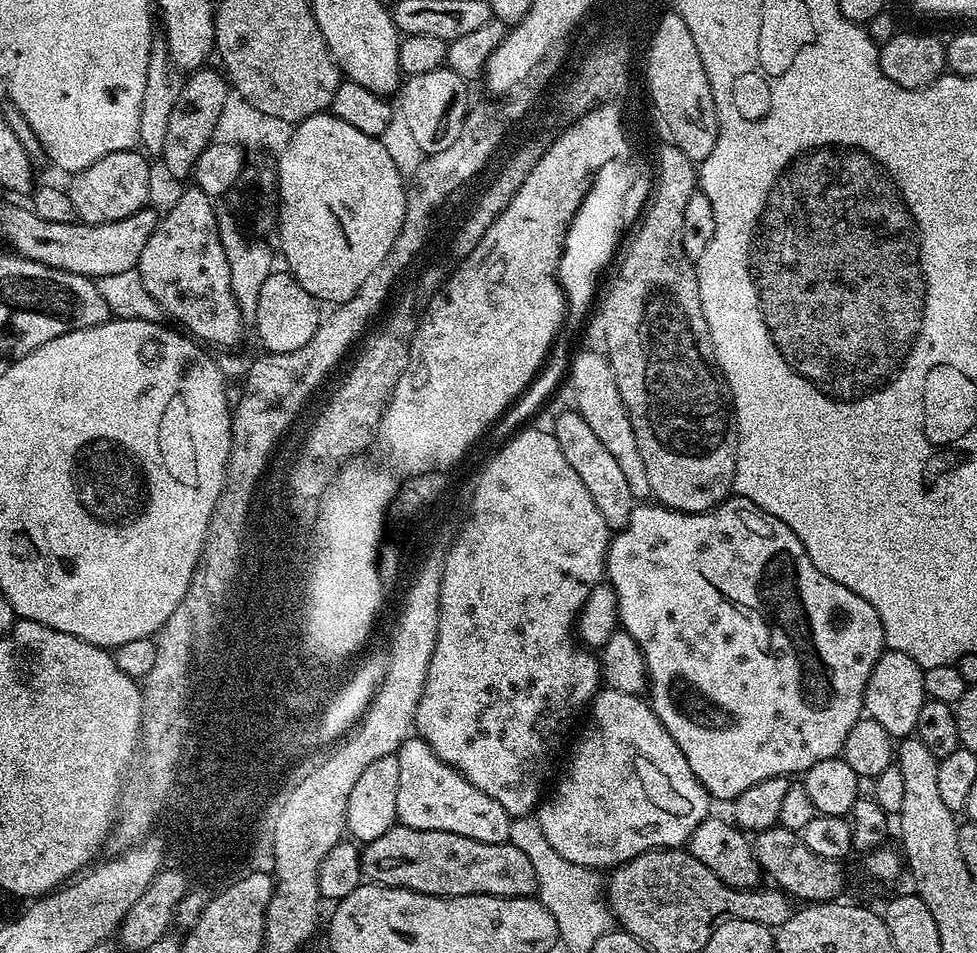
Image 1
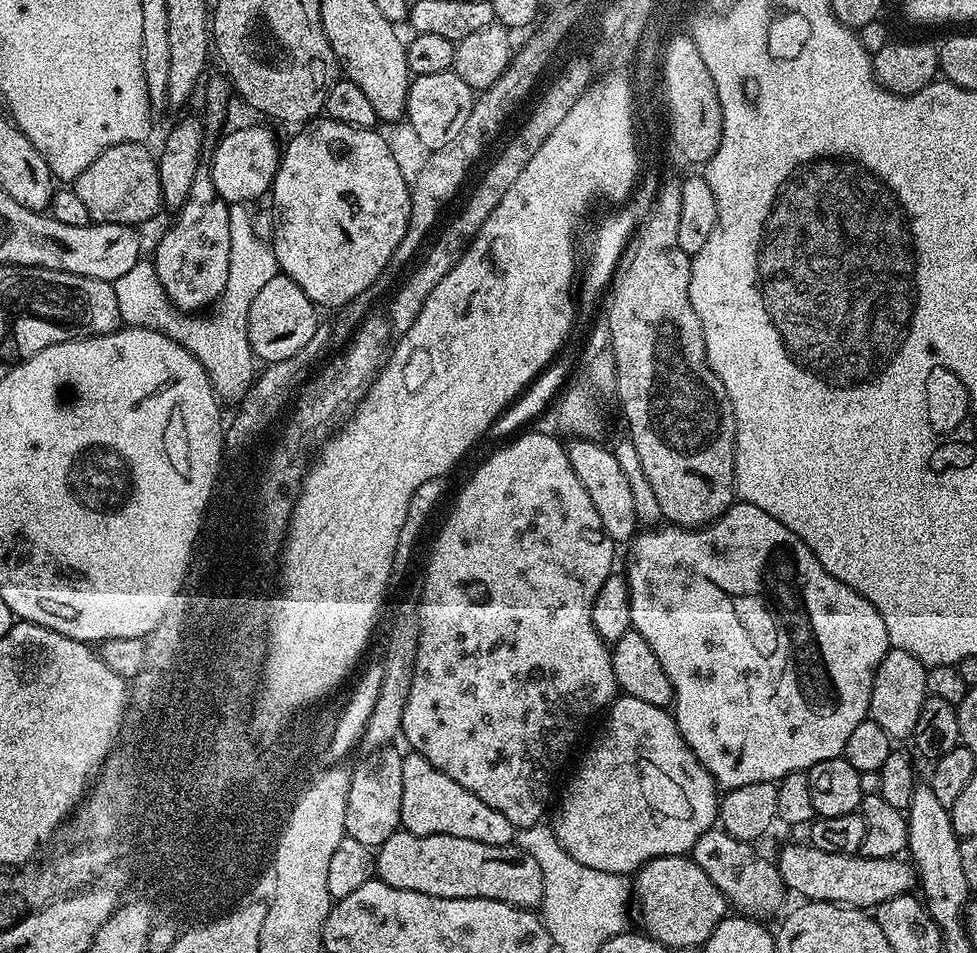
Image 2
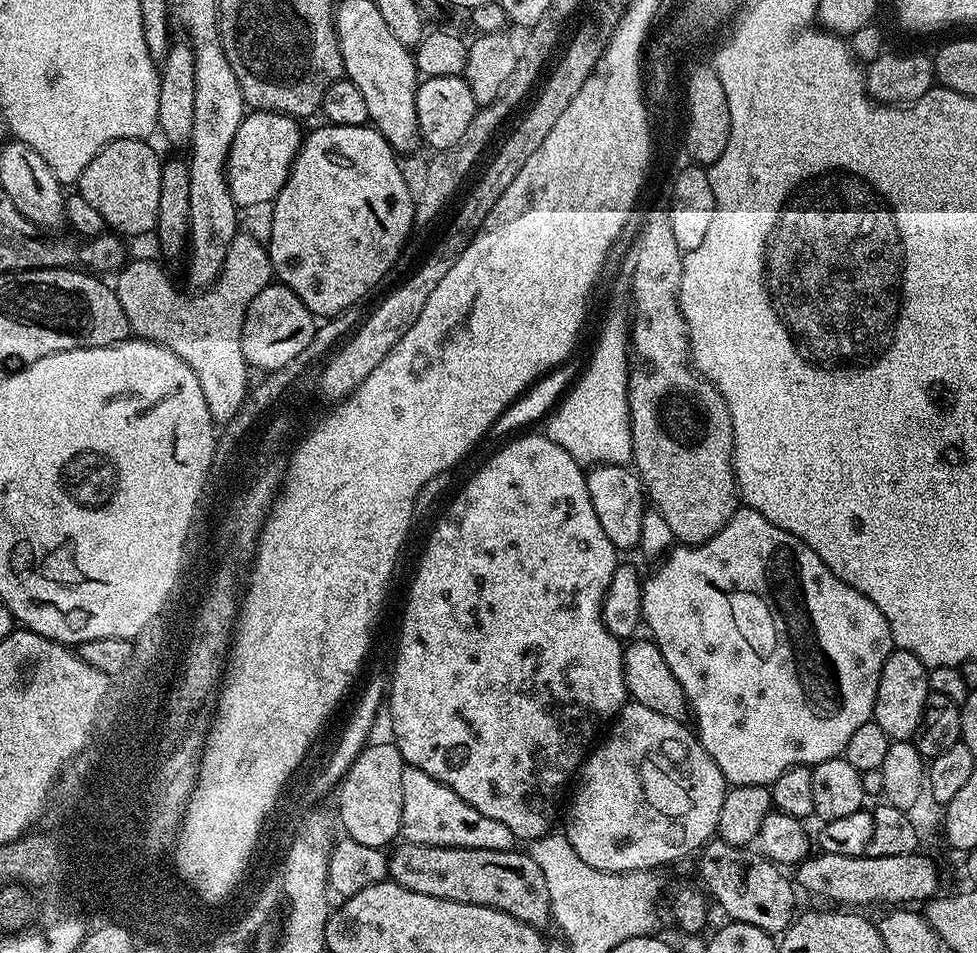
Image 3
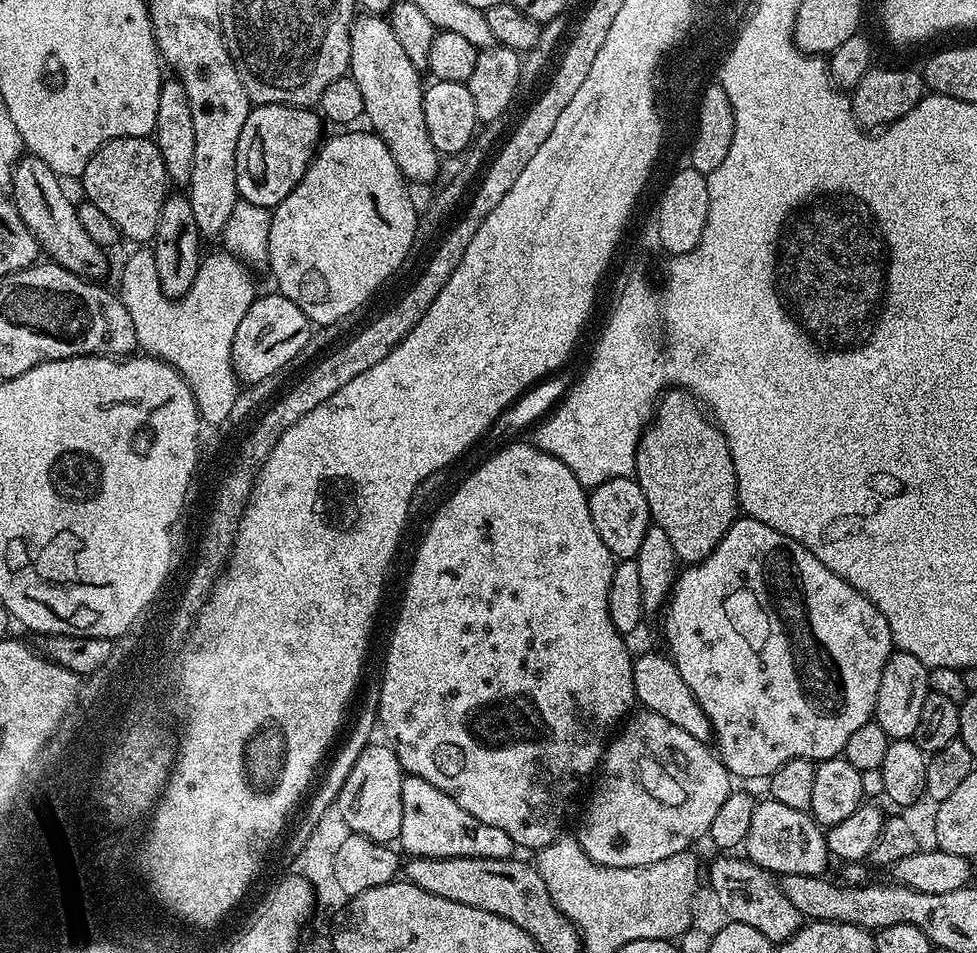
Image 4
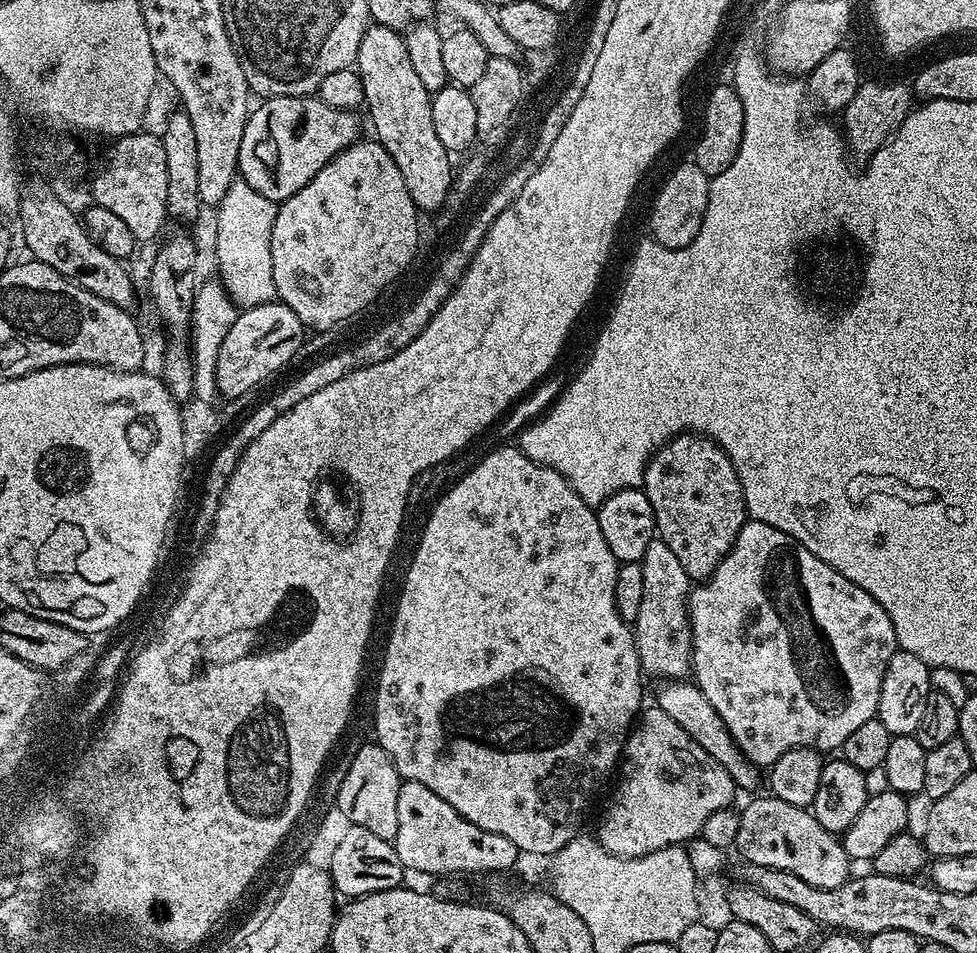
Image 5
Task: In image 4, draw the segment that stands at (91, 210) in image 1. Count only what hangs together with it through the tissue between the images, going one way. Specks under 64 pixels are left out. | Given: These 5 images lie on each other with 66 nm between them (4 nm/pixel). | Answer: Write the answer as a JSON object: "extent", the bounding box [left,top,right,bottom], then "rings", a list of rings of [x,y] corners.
{"extent":[78,137,170,246],"rings":[[[118,137],[106,142],[86,162],[85,170],[78,177],[78,183],[84,187],[83,199],[87,203],[98,206],[118,226],[121,237],[125,241],[137,240],[140,246],[147,245],[156,235],[158,214],[162,214],[162,202],[169,195],[170,181],[166,174],[166,166],[162,162],[162,154],[158,150],[155,139],[144,137]]]}

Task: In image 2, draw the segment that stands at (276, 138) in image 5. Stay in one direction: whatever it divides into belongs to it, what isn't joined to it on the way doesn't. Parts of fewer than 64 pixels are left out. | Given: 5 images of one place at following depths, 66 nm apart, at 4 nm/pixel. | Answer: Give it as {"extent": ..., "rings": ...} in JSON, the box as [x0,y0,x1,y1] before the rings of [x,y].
{"extent":[210,124,282,205],"rings":[[[256,124],[226,132],[219,137],[221,140],[217,142],[216,150],[212,154],[210,175],[214,190],[218,190],[218,194],[228,205],[247,205],[248,200],[256,200],[263,192],[265,195],[271,189],[272,180],[280,165],[282,148],[279,143],[276,145],[276,136],[270,129],[259,128]]]}

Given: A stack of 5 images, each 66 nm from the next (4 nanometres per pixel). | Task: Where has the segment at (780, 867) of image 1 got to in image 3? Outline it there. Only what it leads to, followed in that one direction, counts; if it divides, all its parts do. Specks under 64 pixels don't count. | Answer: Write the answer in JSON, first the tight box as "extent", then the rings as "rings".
{"extent":[794,851,941,906],"rings":[[[919,851],[910,854],[894,854],[894,858],[874,858],[870,855],[847,856],[846,854],[830,854],[820,852],[809,855],[808,859],[801,860],[795,865],[794,880],[808,892],[813,892],[816,896],[821,896],[824,900],[833,900],[836,906],[860,906],[856,904],[888,904],[884,906],[908,906],[911,900],[927,902],[941,891],[940,872],[936,869],[936,864],[928,856],[920,856]]]}

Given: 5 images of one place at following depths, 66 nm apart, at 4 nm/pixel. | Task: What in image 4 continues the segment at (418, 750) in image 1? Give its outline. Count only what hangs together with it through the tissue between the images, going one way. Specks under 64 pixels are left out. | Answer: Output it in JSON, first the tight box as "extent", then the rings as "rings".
{"extent":[399,775,517,859],"rings":[[[405,775],[402,782],[402,830],[399,847],[408,851],[409,857],[426,858],[502,858],[509,859],[517,851],[517,846],[510,838],[498,830],[498,826],[486,826],[478,822],[474,814],[462,810],[454,798],[442,794],[438,786],[430,786],[417,776]]]}

